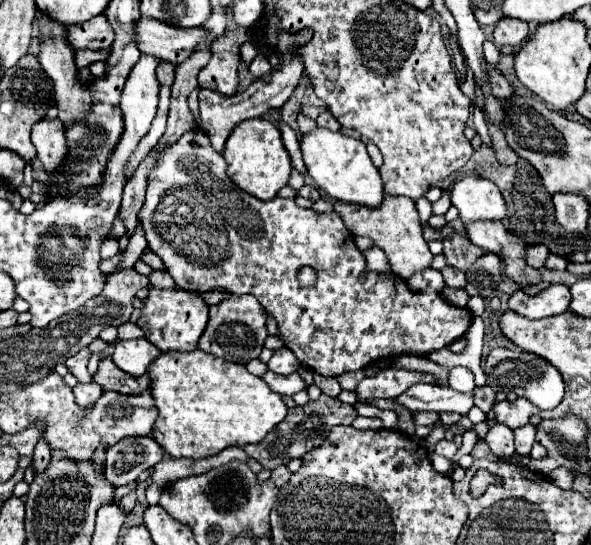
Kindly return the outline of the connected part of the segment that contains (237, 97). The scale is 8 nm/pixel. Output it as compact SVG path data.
M302 28L300 32L296 34L290 34L290 32L280 32L278 34L278 48L276 48L276 54L278 54L278 60L280 64L274 66L266 76L254 80L244 92L236 92L234 96L220 96L216 90L208 90L208 88L198 88L199 99L199 112L200 112L200 124L210 132L210 142L212 146L222 152L224 148L224 142L226 138L230 136L232 128L236 124L240 124L242 120L248 120L248 118L260 118L262 114L266 114L270 108L280 108L288 98L290 94L294 92L294 88L298 86L298 80L304 72L304 58L302 54L298 52L304 44L308 44L310 40L310 30L308 28Z

